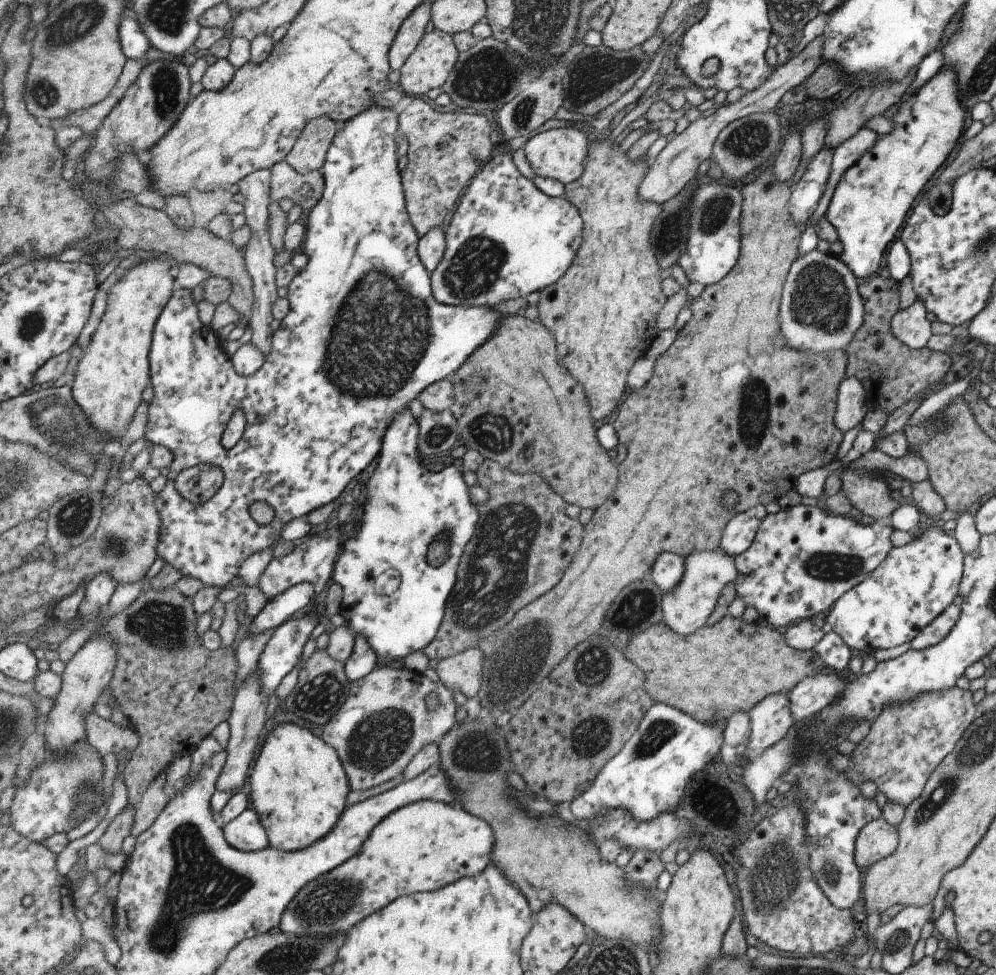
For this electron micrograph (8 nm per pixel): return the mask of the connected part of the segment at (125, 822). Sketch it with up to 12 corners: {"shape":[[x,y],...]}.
{"shape":[[125,806],[98,841],[108,853],[121,851],[132,834],[137,806]]}

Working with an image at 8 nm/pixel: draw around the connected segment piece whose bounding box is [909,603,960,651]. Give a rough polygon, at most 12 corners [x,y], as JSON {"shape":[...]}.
{"shape":[[951,603],[909,642],[920,651],[943,640],[960,613]]}

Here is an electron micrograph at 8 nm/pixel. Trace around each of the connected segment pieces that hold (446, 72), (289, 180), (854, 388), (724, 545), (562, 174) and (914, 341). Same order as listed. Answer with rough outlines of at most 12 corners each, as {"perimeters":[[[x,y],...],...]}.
{"perimeters":[[[434,28],[404,62],[397,87],[424,98],[452,79],[455,36]],[[285,159],[272,168],[270,206],[283,198],[311,210],[322,171],[299,174]],[[856,378],[838,384],[833,424],[845,434],[867,410]],[[761,503],[729,520],[719,546],[736,557],[767,514]],[[571,127],[526,141],[539,177],[572,183],[586,169],[589,136]],[[922,300],[895,312],[893,336],[921,350],[932,336]]]}

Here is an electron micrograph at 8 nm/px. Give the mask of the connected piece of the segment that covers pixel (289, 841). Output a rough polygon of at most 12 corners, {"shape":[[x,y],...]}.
{"shape":[[298,723],[268,732],[249,781],[271,846],[324,839],[353,791]]}

